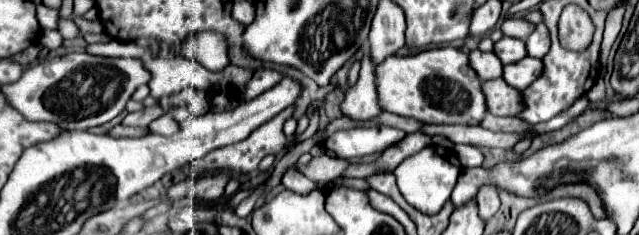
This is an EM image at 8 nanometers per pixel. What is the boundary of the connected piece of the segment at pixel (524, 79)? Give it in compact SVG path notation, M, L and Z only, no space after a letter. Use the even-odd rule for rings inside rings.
M524 57L520 63L512 63L512 65L504 65L504 81L516 89L526 89L528 83L532 83L534 79L538 79L544 71L544 63L542 59L534 59L534 57Z

